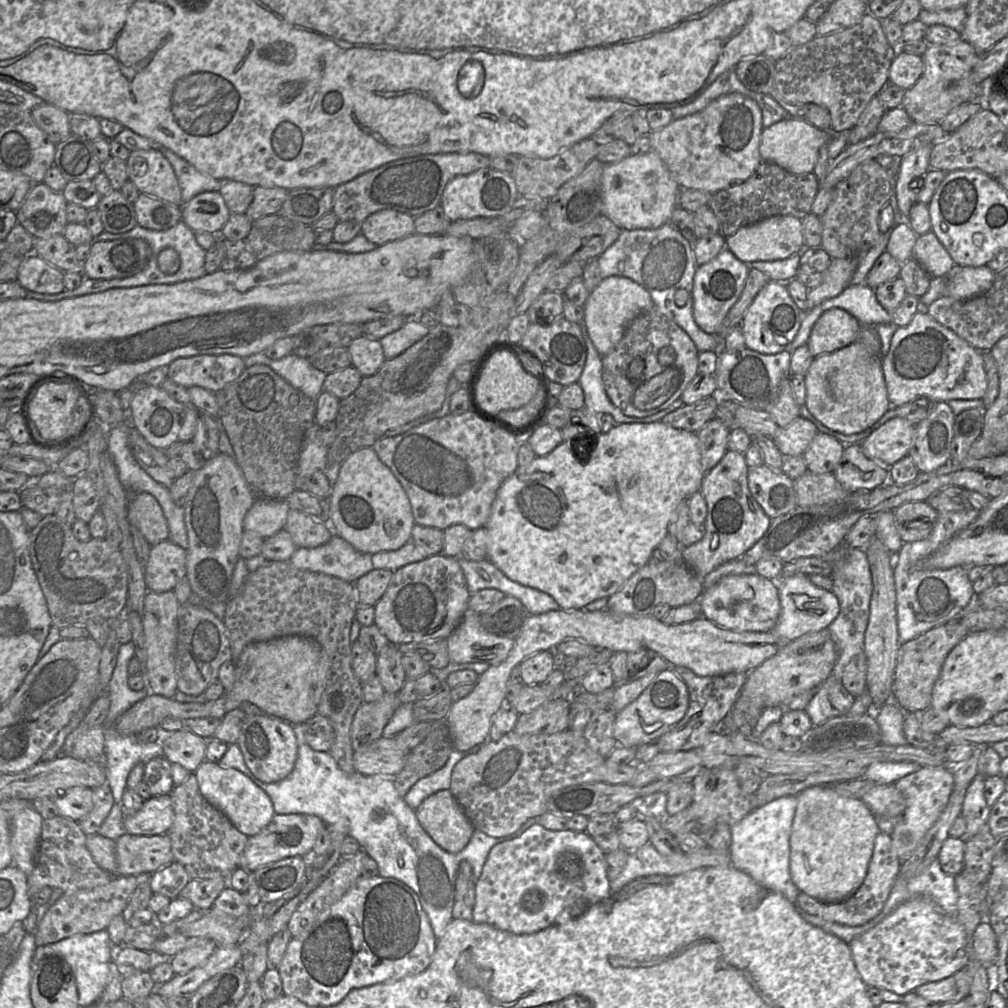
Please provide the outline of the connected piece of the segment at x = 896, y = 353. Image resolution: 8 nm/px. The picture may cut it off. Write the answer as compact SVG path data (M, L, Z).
M924 309L915 313L907 325L896 329L881 363L891 406L901 406L919 397L927 397L932 401L982 399L988 387L982 352L951 329L938 323Z

